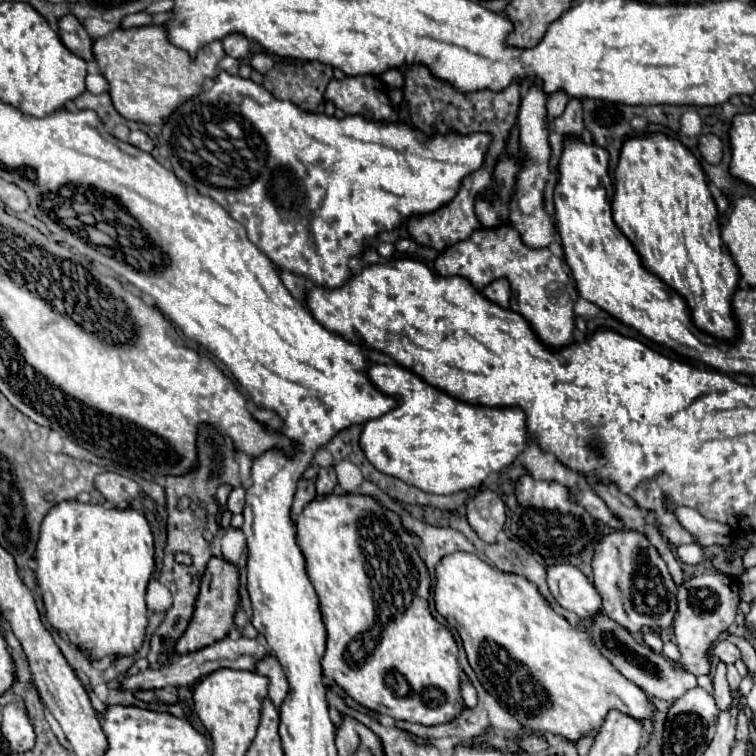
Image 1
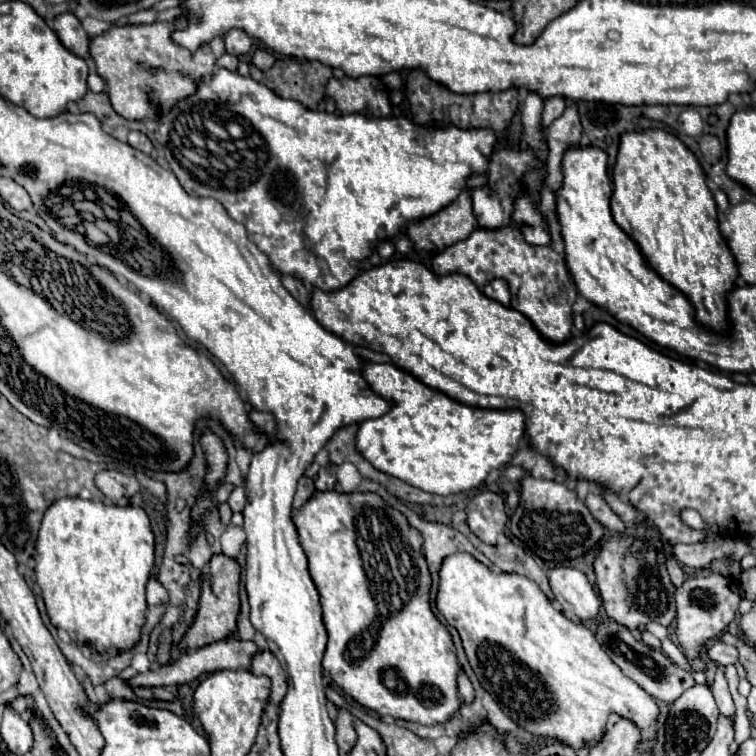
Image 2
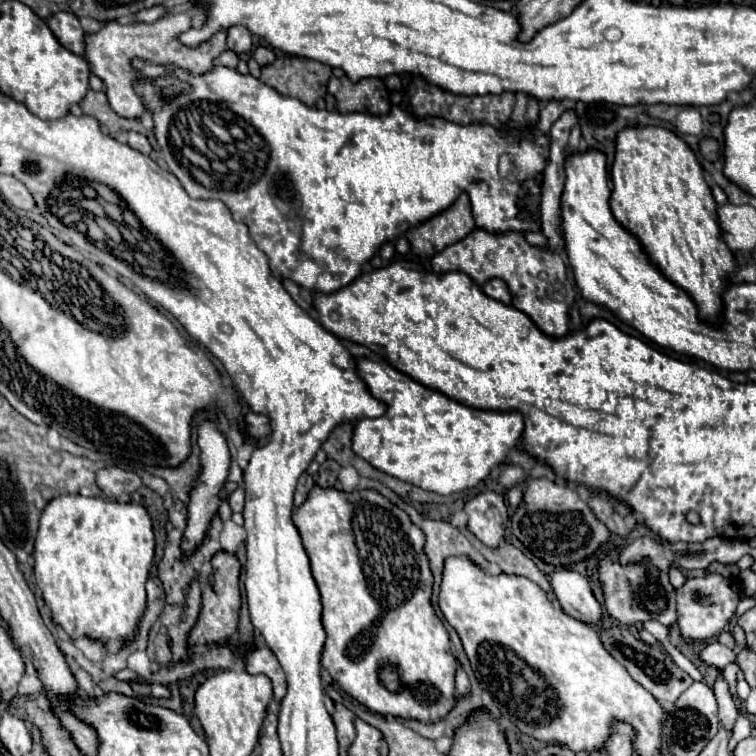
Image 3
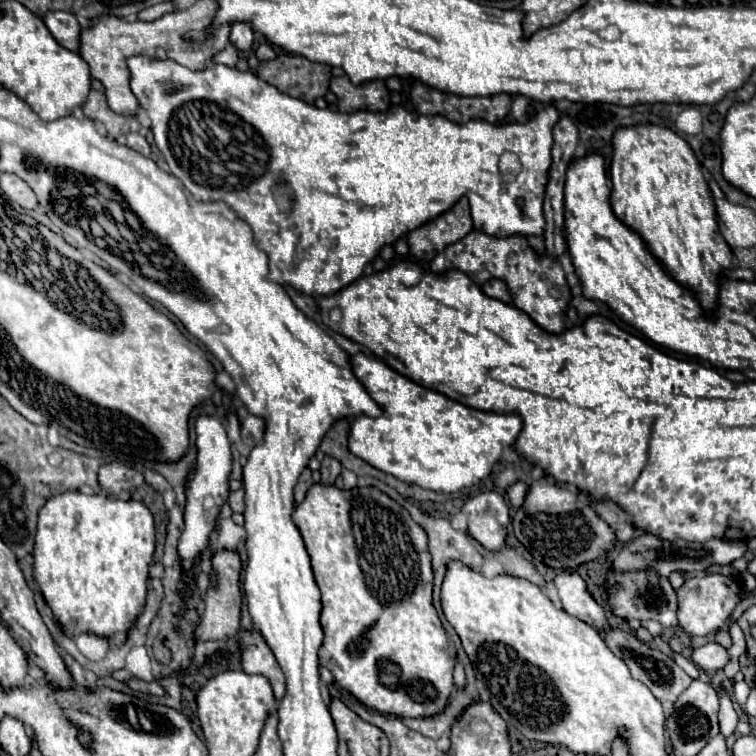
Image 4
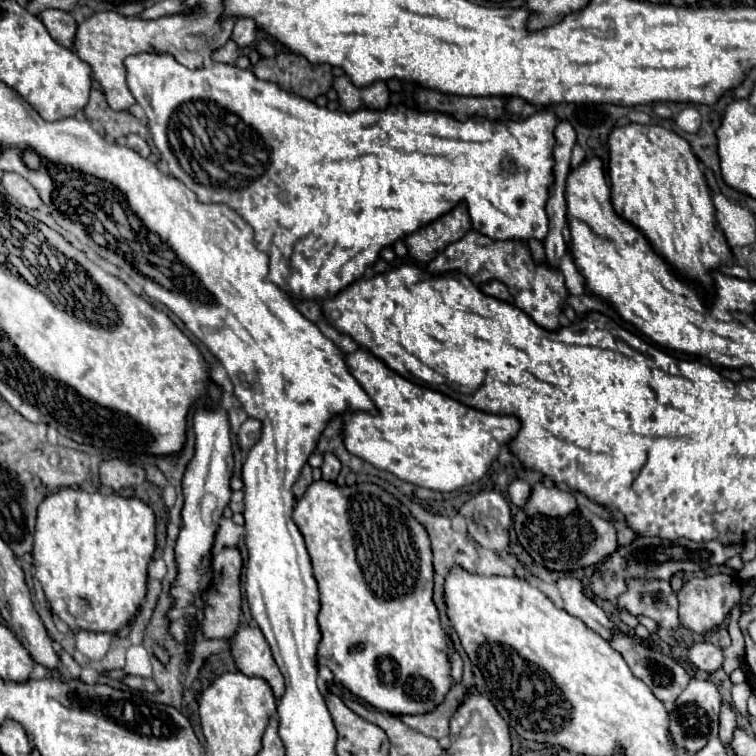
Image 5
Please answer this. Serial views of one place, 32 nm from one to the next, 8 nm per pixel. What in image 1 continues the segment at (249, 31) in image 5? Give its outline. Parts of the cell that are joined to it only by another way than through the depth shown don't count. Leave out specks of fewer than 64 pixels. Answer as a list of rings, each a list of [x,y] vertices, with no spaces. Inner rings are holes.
[[[232,32],[228,34],[224,40],[224,50],[228,56],[234,56],[234,58],[244,58],[250,50],[250,40],[244,36],[244,34],[238,34],[238,32]]]

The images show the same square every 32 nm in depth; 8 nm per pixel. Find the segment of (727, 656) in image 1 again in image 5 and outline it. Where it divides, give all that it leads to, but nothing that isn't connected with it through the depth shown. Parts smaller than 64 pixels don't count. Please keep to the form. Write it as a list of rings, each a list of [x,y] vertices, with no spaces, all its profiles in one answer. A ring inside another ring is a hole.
[[[708,642],[692,644],[688,648],[688,662],[694,668],[712,674],[712,672],[716,672],[722,666],[722,650],[718,646],[708,644]]]

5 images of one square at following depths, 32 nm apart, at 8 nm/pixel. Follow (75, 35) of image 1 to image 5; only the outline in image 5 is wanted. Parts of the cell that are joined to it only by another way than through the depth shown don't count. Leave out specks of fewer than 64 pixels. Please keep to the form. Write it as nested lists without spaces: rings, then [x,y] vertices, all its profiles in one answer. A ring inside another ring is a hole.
[[[46,8],[40,12],[38,18],[42,20],[42,24],[46,24],[50,36],[54,36],[54,40],[58,40],[58,44],[72,48],[72,38],[76,32],[76,20],[68,12]]]

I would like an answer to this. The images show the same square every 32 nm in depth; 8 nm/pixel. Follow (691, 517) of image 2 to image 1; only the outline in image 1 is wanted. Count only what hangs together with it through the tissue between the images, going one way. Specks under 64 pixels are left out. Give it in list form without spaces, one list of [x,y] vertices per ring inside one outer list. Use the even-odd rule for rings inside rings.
[[[678,506],[678,508],[672,508],[672,510],[678,516],[678,522],[688,532],[698,536],[698,542],[702,546],[724,546],[724,544],[728,544],[732,540],[730,528],[726,528],[724,524],[706,520],[704,516],[700,516],[698,510],[686,508],[686,506]]]

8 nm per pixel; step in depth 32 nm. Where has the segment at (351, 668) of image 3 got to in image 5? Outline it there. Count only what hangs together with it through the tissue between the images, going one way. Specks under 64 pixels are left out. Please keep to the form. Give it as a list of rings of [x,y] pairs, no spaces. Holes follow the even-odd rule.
[[[318,480],[308,486],[308,490],[302,494],[300,500],[296,500],[294,508],[294,522],[300,528],[306,548],[312,560],[314,578],[318,582],[320,592],[320,612],[318,612],[318,626],[320,626],[320,646],[318,646],[318,662],[332,670],[336,680],[348,688],[352,694],[356,694],[366,704],[390,712],[390,714],[414,714],[414,712],[428,712],[430,708],[436,708],[446,692],[450,690],[450,662],[448,662],[448,640],[446,632],[440,626],[440,614],[432,600],[432,586],[434,586],[434,568],[432,568],[432,548],[426,528],[412,516],[410,508],[402,504],[398,498],[394,498],[384,488],[372,484],[372,482],[356,482],[356,484],[344,484],[338,486],[336,482]]]

